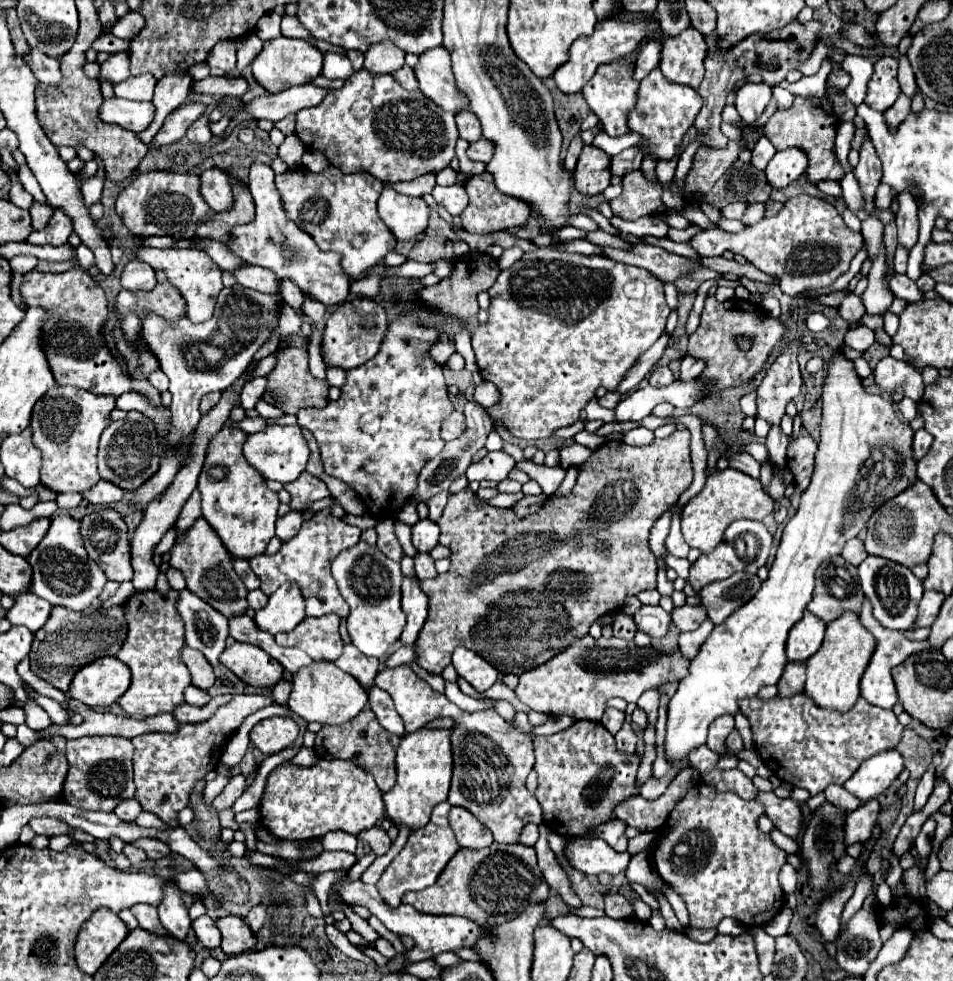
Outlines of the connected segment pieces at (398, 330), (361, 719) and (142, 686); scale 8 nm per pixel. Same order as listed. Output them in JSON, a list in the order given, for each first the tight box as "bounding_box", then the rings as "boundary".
[{"bounding_box":[297,317,453,519],"boundary":[[[399,317],[389,325],[379,353],[363,363],[363,367],[345,371],[347,383],[341,387],[341,397],[337,401],[329,401],[327,407],[321,409],[307,407],[297,413],[299,427],[307,427],[317,439],[325,473],[347,483],[377,519],[393,517],[411,499],[419,471],[445,445],[441,425],[453,411],[453,403],[447,393],[441,365],[429,359],[429,347],[435,341],[437,331],[419,327],[411,317]]]},{"bounding_box":[315,709,401,791],"boundary":[[[363,709],[351,723],[343,723],[337,727],[325,725],[315,735],[315,755],[321,759],[345,759],[353,761],[355,765],[363,767],[367,773],[373,775],[379,789],[391,791],[395,785],[395,751],[401,743],[399,735],[391,735],[387,729],[383,729],[371,709]]]},{"bounding_box":[117,589,191,717],"boundary":[[[171,589],[167,597],[163,597],[157,591],[133,593],[125,603],[129,633],[117,657],[131,669],[131,687],[123,693],[123,697],[119,699],[119,705],[131,717],[153,717],[161,713],[173,713],[175,707],[185,703],[183,691],[185,687],[191,685],[191,675],[189,675],[189,669],[179,661],[179,649],[185,645],[185,639],[183,639],[185,631],[183,631],[183,621],[175,609],[175,601],[177,601],[177,591]]]}]

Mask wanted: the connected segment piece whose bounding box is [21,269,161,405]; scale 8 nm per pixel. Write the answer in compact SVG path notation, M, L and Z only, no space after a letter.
M69 269L65 273L37 273L37 271L29 271L23 275L23 283L21 283L21 295L27 303L27 307L43 307L49 311L49 321L45 323L45 353L47 359L51 363L51 371L53 377L59 385L73 385L77 389L87 389L87 391L95 391L99 395L121 395L127 391L141 391L143 395L147 395L147 399L153 405L161 405L161 393L149 383L149 381L137 381L125 375L123 371L123 363L119 359L115 359L109 349L101 343L99 339L99 327L101 323L109 317L109 307L107 307L107 299L103 289L95 283L95 279L91 275L87 275L81 269Z

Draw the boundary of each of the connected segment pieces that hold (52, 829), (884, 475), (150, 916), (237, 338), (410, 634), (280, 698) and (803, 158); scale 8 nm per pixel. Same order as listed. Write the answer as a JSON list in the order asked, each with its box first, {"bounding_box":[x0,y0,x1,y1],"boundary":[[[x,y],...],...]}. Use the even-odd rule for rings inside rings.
[{"bounding_box":[29,817,71,837],"boundary":[[[49,817],[33,819],[33,821],[29,821],[29,827],[31,827],[35,833],[47,835],[47,837],[53,837],[53,835],[65,835],[65,833],[71,831],[71,827],[67,827],[63,821],[59,821],[59,819],[49,819]]]},{"bounding_box":[663,357,917,763],"boundary":[[[845,357],[829,361],[829,373],[823,385],[823,423],[821,441],[815,455],[815,473],[809,487],[801,495],[795,517],[789,519],[783,529],[775,561],[769,567],[769,577],[761,583],[761,589],[755,593],[753,599],[733,611],[721,625],[715,625],[707,641],[701,645],[699,653],[693,657],[689,665],[689,675],[679,681],[677,693],[671,697],[669,703],[667,731],[663,743],[663,753],[669,763],[683,761],[693,749],[705,745],[709,723],[723,713],[737,713],[739,699],[749,699],[757,695],[761,687],[775,685],[781,679],[781,673],[787,665],[787,633],[793,623],[801,619],[807,603],[811,601],[815,571],[819,569],[819,565],[839,555],[845,541],[857,537],[857,533],[865,527],[867,519],[879,505],[907,489],[917,479],[915,461],[911,459],[911,439],[911,427],[897,419],[891,403],[885,401],[881,395],[869,395],[863,391],[853,361]]]},{"bounding_box":[131,903,167,935],"boundary":[[[137,903],[135,907],[131,907],[131,913],[139,921],[139,927],[143,927],[143,929],[155,933],[155,935],[165,935],[167,933],[167,929],[159,923],[157,907],[147,905],[147,903]]]},{"bounding_box":[129,285,283,513],"boundary":[[[233,285],[233,287],[225,287],[219,293],[215,315],[209,321],[203,321],[201,325],[195,325],[189,319],[181,319],[177,325],[167,325],[155,313],[145,315],[147,317],[143,321],[145,339],[149,349],[159,359],[161,371],[169,377],[169,393],[173,395],[173,403],[169,405],[171,439],[163,449],[161,465],[157,473],[151,479],[147,479],[147,483],[143,483],[133,491],[133,497],[129,501],[133,507],[139,507],[141,513],[147,509],[147,503],[151,503],[151,499],[163,495],[163,491],[167,491],[167,487],[173,483],[181,465],[179,455],[183,455],[183,439],[179,439],[179,435],[187,435],[187,431],[193,431],[197,427],[201,417],[199,411],[201,397],[205,393],[229,387],[247,369],[257,349],[263,345],[271,329],[277,325],[277,307],[281,301],[283,301],[281,293],[267,295],[267,293],[251,291],[247,287]],[[239,311],[243,311],[243,315],[239,315]],[[229,339],[233,339],[233,349]]]},{"bounding_box":[401,579,427,647],"boundary":[[[403,579],[401,589],[403,589],[401,607],[407,615],[407,625],[401,633],[401,643],[405,647],[413,647],[427,619],[427,595],[421,591],[419,581],[411,581],[411,579]]]},{"bounding_box":[273,679,291,705],"boundary":[[[281,679],[281,681],[273,687],[273,699],[275,699],[275,703],[279,703],[279,705],[287,705],[289,693],[291,693],[291,683],[285,681],[285,679]]]},{"bounding_box":[765,147,807,189],"boundary":[[[791,147],[787,151],[777,151],[775,157],[769,161],[765,173],[773,187],[783,189],[793,179],[797,179],[807,169],[807,155],[799,151],[799,147]]]}]

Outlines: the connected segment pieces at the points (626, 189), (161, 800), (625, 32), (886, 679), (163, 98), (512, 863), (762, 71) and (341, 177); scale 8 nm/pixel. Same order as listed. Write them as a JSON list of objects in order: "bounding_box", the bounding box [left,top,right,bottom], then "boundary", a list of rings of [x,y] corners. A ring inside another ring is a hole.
[{"bounding_box":[609,169,665,221],"boundary":[[[639,169],[639,171],[629,171],[629,175],[623,177],[623,193],[609,205],[617,217],[635,221],[639,217],[657,215],[659,209],[665,207],[661,195],[663,195],[663,185],[659,181],[651,183]]]},{"bounding_box":[133,695,273,827],"boundary":[[[235,695],[223,705],[209,721],[183,725],[177,733],[145,733],[133,737],[133,773],[135,773],[135,799],[149,813],[155,813],[167,825],[177,827],[177,813],[187,807],[191,787],[197,779],[203,779],[217,767],[217,761],[243,719],[263,707],[269,707],[273,699],[269,695]]]},{"bounding_box":[553,19,659,93],"boundary":[[[607,19],[607,21],[599,21],[595,25],[595,31],[593,35],[589,37],[579,37],[575,39],[575,43],[571,45],[571,51],[569,51],[569,61],[563,63],[563,67],[559,67],[553,75],[557,87],[563,91],[563,93],[577,93],[581,91],[581,87],[595,75],[597,67],[603,65],[603,63],[611,63],[627,53],[631,53],[635,49],[635,45],[639,43],[639,39],[643,39],[645,35],[649,35],[651,31],[659,31],[659,25],[657,23],[619,23],[615,19]]]},{"bounding_box":[859,599,930,709],"boundary":[[[867,599],[863,603],[863,611],[861,611],[859,619],[861,619],[863,627],[869,633],[873,633],[873,637],[877,641],[875,653],[873,653],[873,657],[871,657],[867,669],[865,669],[863,677],[861,677],[861,697],[865,701],[869,701],[871,705],[877,705],[877,707],[883,707],[883,709],[891,709],[897,703],[897,693],[893,693],[895,691],[895,683],[893,683],[893,677],[891,677],[891,669],[912,654],[926,649],[929,650],[930,645],[926,640],[910,641],[909,639],[905,639],[903,635],[899,635],[899,631],[887,631],[887,627],[879,627],[879,621],[873,619],[873,615],[871,615],[871,603]]]},{"bounding_box":[137,73,191,144],"boundary":[[[167,73],[161,81],[157,81],[155,95],[153,95],[153,105],[156,108],[155,119],[148,129],[137,134],[143,143],[149,144],[162,127],[167,115],[177,105],[183,105],[187,101],[189,83],[191,83],[191,77],[187,73],[183,75]]]},{"bounding_box":[403,841,549,927],"boundary":[[[493,841],[491,847],[485,849],[459,849],[435,881],[435,887],[403,895],[403,903],[413,905],[419,913],[463,915],[491,927],[515,919],[535,903],[545,903],[547,895],[549,885],[537,867],[535,849],[521,843],[503,845]]]},{"bounding_box":[695,19,823,147],"boundary":[[[811,19],[807,23],[791,21],[781,31],[777,29],[769,35],[751,35],[751,37],[739,41],[735,47],[729,47],[727,51],[719,51],[719,41],[709,43],[707,59],[705,59],[705,79],[699,87],[699,95],[703,97],[703,107],[695,119],[697,131],[705,133],[703,145],[725,147],[729,143],[729,139],[721,133],[719,125],[721,125],[721,111],[725,105],[725,97],[735,87],[735,83],[757,73],[757,75],[761,75],[763,83],[767,83],[771,87],[779,85],[787,77],[789,71],[795,71],[801,63],[805,63],[811,57],[815,43],[819,41],[821,27],[823,25],[815,19]]]},{"bounding_box":[275,167,395,277],"boundary":[[[307,167],[289,169],[283,175],[275,177],[279,195],[283,199],[283,209],[287,211],[287,219],[297,223],[297,227],[303,227],[315,243],[321,247],[321,251],[335,251],[341,255],[341,267],[349,277],[361,275],[365,269],[381,263],[385,255],[395,247],[395,237],[385,227],[385,223],[377,215],[377,199],[383,191],[383,185],[379,179],[371,177],[369,173],[351,173],[345,175],[337,167],[327,167],[321,173],[313,173]]]}]

